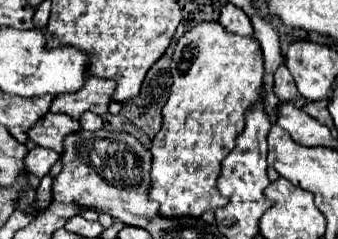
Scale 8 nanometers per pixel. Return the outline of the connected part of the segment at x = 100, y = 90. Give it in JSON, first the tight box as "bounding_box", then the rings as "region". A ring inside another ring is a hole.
{"bounding_box":[51,78,115,120],"region":[[[87,78],[83,88],[65,94],[65,96],[55,96],[51,104],[51,112],[63,112],[73,116],[73,120],[79,120],[79,116],[87,110],[93,114],[107,114],[107,106],[111,102],[111,96],[115,92],[115,82],[113,80],[101,80],[101,78]]]}

